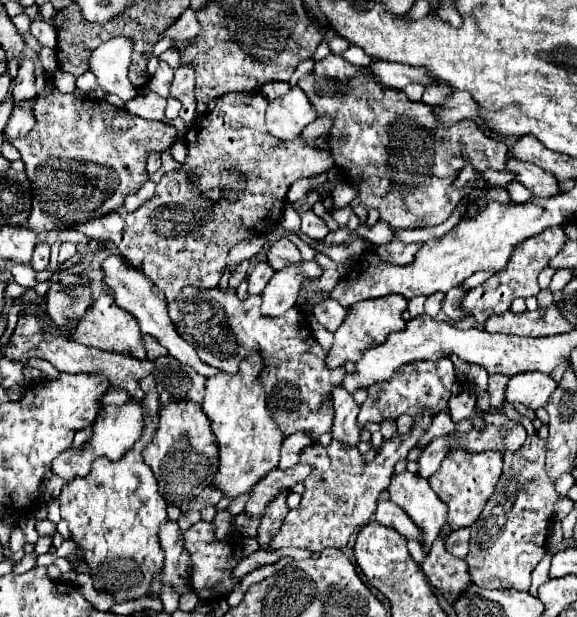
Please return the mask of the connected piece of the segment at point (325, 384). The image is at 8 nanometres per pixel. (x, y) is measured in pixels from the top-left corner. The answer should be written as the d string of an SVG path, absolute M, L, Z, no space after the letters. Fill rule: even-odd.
M186 286L178 298L168 304L168 312L180 336L196 346L200 360L226 374L236 374L240 362L248 354L256 352L264 358L264 370L258 378L266 390L266 406L284 438L306 432L312 436L312 442L318 442L318 438L332 428L332 390L342 384L346 368L326 366L328 354L314 340L310 324L300 308L294 306L282 316L268 318L260 314L260 296L238 300L232 288L220 292L218 288L202 290Z

